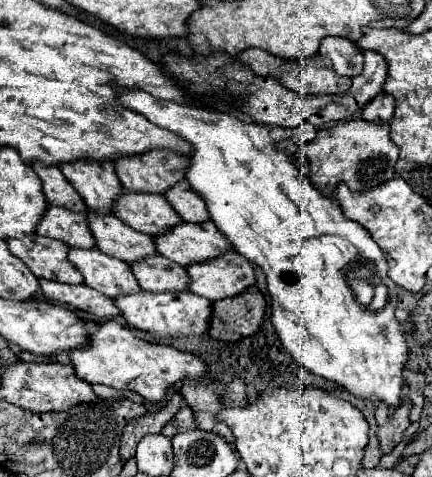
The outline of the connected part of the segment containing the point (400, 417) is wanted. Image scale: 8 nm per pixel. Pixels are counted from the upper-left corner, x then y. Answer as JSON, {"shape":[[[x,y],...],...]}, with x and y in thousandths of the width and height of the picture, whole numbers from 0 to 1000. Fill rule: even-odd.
{"shape":[[[935,801],[931,813],[931,847],[921,855],[912,855],[912,864],[903,864],[903,855],[894,855],[894,847],[875,843],[870,855],[870,885],[875,885],[875,922],[880,922],[880,939],[889,952],[907,948],[907,939],[931,922],[935,901],[949,889],[949,839],[944,839],[944,805]]]}

